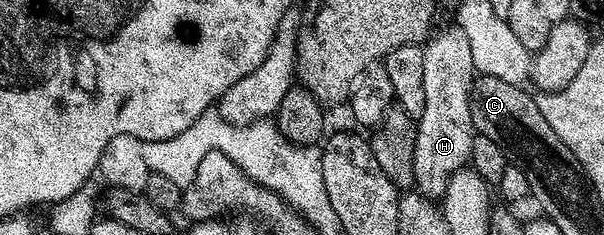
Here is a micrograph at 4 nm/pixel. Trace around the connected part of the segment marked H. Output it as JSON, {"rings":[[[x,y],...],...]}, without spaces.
{"rings":[[[459,30],[434,33],[424,45],[423,52],[423,96],[426,103],[423,115],[416,119],[415,156],[413,157],[413,177],[416,189],[428,199],[440,199],[446,190],[447,180],[455,171],[468,165],[472,142],[475,135],[471,120],[469,92],[475,76],[471,60],[471,46]]]}

